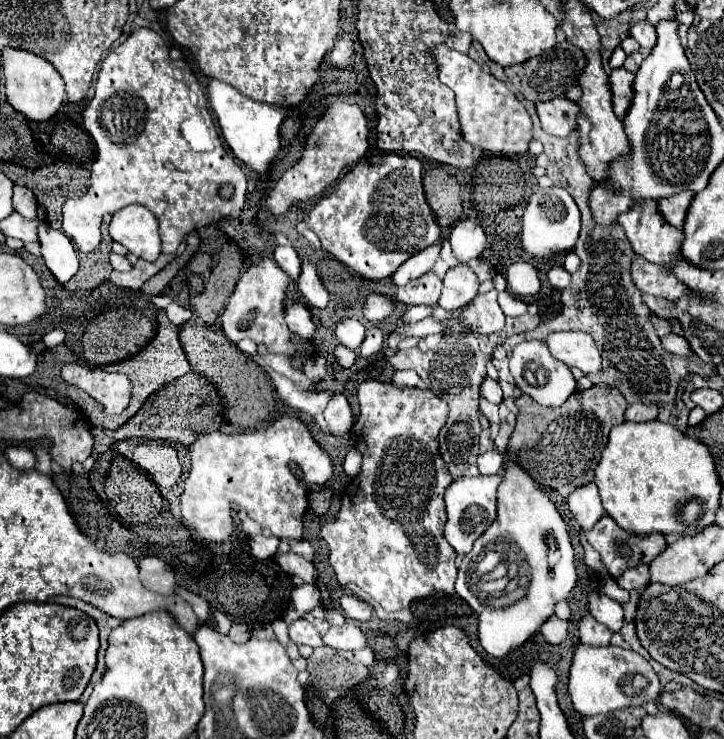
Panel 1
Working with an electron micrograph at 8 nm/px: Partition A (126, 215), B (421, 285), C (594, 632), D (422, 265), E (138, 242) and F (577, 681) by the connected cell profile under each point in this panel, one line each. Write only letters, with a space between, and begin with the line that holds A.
A E
B
C
D
F

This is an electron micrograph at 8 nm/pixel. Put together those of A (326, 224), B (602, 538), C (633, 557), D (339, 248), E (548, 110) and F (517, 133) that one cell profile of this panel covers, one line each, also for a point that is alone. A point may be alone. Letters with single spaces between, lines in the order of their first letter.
A D
B C
E
F

